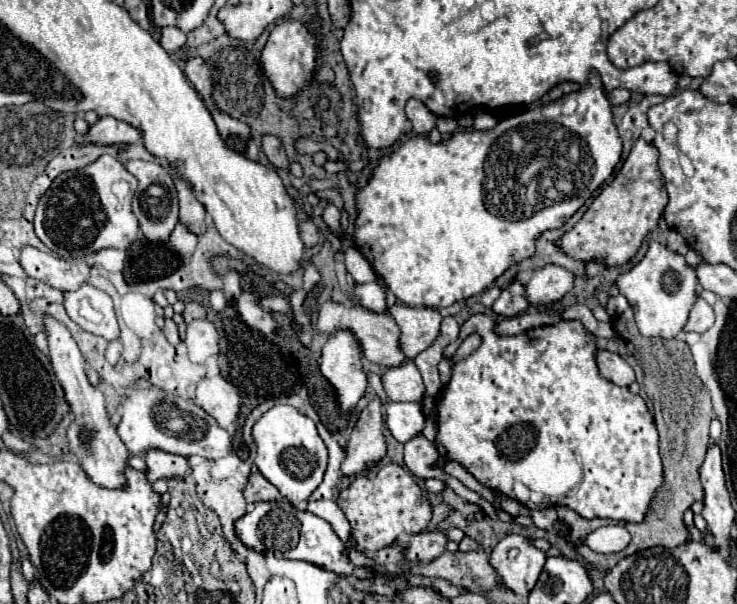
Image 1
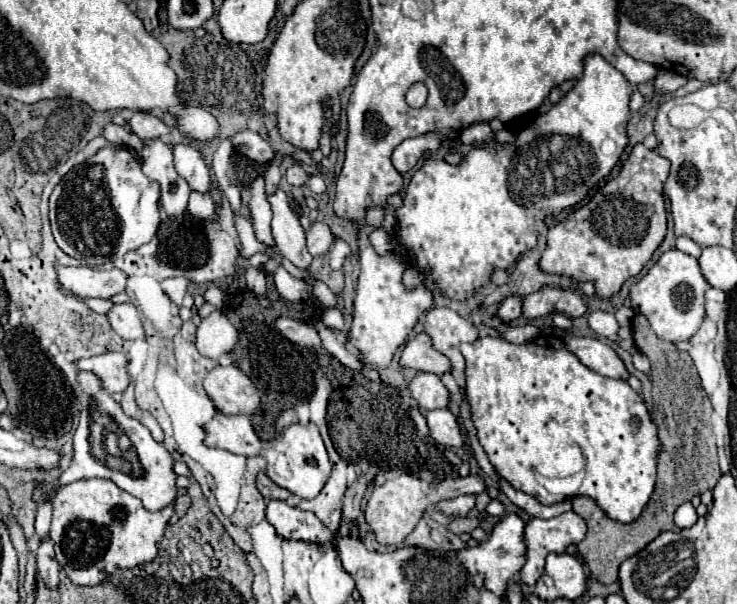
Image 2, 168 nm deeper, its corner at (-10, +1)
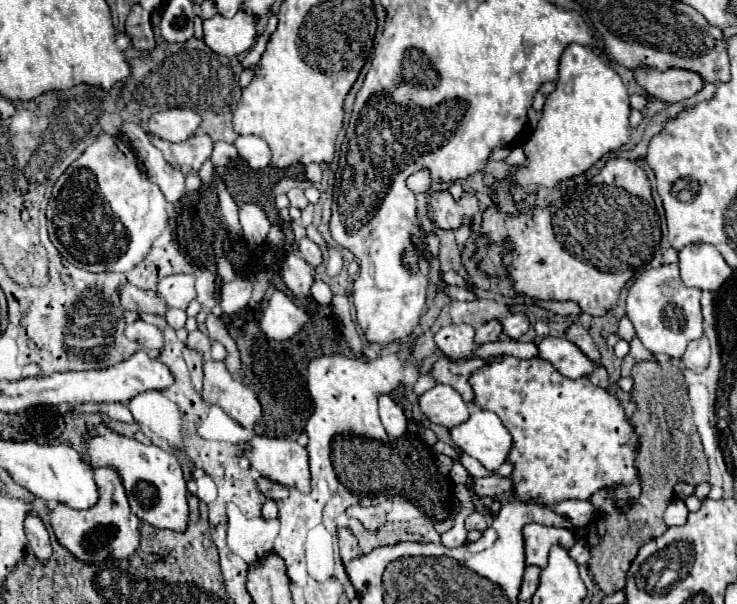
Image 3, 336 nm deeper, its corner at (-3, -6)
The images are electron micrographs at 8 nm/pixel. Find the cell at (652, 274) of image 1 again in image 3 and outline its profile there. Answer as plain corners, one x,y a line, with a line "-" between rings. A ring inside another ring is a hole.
676,263
660,265
638,275
634,285
628,289
626,315
632,321
642,345
654,355
668,355
674,359
682,357
686,345
692,339
702,337
700,293
700,289
690,289
682,283

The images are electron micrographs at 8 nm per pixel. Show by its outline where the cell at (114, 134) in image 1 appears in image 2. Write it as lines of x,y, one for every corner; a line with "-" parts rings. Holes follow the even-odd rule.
135,112
133,118
129,120
129,128
133,134
137,134
141,140
149,140
149,138
161,138
165,134
171,132
171,128
155,114
147,114
147,112

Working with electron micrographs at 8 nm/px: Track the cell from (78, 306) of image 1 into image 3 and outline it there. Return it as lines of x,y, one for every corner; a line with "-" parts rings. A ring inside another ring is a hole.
140,319
134,323
128,323
124,329
124,335
130,341
136,341
138,345
142,345
144,349
152,349
152,351
162,349
162,331
156,325
144,323

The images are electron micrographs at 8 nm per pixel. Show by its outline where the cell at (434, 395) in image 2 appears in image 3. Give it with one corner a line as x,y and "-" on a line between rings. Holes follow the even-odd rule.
436,385
434,389
422,393
418,397
418,405
430,423
436,423
448,429
468,419
468,405
448,385

